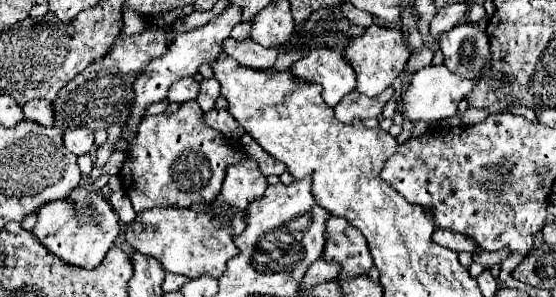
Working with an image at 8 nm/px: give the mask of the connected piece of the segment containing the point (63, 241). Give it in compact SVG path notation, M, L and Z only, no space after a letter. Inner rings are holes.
M78 187L70 193L68 199L46 203L38 211L38 223L32 233L48 251L58 255L66 263L92 269L102 263L106 251L114 245L120 233L120 225L118 225L118 215L114 213L108 199L100 191L92 187ZM82 251L94 251L94 253L86 255Z

